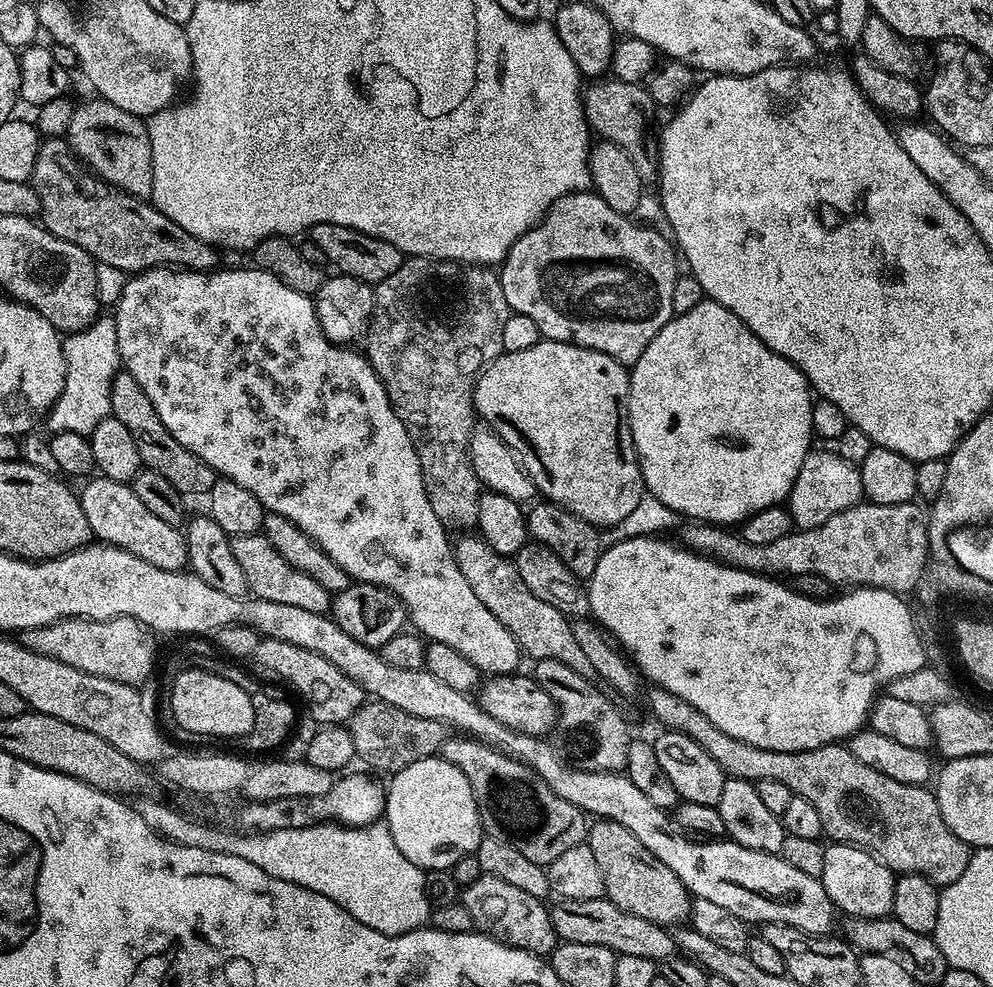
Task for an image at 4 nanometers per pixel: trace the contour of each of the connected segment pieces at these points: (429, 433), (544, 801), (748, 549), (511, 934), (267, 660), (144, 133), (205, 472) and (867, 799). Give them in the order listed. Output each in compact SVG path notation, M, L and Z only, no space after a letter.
M413 256L405 259L400 269L390 274L390 278L375 285L374 291L376 305L366 328L367 358L390 398L392 409L406 426L412 445L416 447L426 494L430 498L430 506L434 506L434 514L438 514L444 527L449 530L475 529L482 485L474 474L468 447L478 424L474 406L476 379L504 352L502 330L510 309L506 294L502 294L500 277L488 266Z
M452 734L442 742L438 755L466 774L466 782L470 782L478 806L483 835L498 838L498 842L514 846L514 850L530 858L530 862L545 866L570 850L570 846L585 843L585 813L566 802L566 798L558 798L537 772L504 755L499 748L467 734Z
M861 502L855 504L853 508L834 514L834 518L826 518L822 526L793 530L786 534L786 538L778 538L778 542L770 542L766 546L754 546L754 542L746 542L738 534L718 524L684 522L680 524L678 534L680 534L679 543L685 549L696 552L699 556L707 556L709 560L716 560L720 564L728 564L732 568L761 574L775 574L780 578L818 574L818 578L826 578L826 582L834 586L884 588L888 592L897 594L905 594L904 592L908 594L913 591L918 582L918 574L930 560L926 512L925 509L920 509L916 502L894 506Z
M481 875L478 882L463 885L462 902L466 910L470 910L470 918L474 918L476 928L484 935L502 942L506 946L514 946L518 950L526 950L535 956L551 957L556 949L558 937L552 925L552 914L544 900L534 898L534 894L526 894L517 890L503 878Z
M261 639L254 657L268 672L281 676L306 703L312 707L312 716L317 725L347 725L352 715L365 703L366 693L353 682L334 662L326 662L322 654L314 654L314 650L302 650L302 646L294 646L291 642Z
M91 99L85 104L76 104L66 137L68 145L100 179L121 188L126 194L148 200L156 187L156 170L147 123L141 117L114 106L114 102Z
M120 370L112 379L110 406L111 416L118 418L118 422L122 422L122 426L126 426L126 430L134 434L134 442L138 442L138 454L143 467L162 474L162 478L166 478L166 482L170 482L170 486L174 486L182 494L189 494L188 492L207 494L214 486L218 479L214 469L206 466L206 462L202 462L198 454L182 446L182 442L178 442L178 438L174 438L174 434L170 434L166 426L162 426L162 418L158 418L150 398L146 398L146 390L142 390L142 386L134 382L129 372Z
M655 686L647 690L648 708L661 724L661 729L694 738L694 742L698 742L714 762L718 762L725 777L753 782L775 778L778 782L786 782L792 795L807 798L818 810L824 836L829 841L865 848L893 873L913 872L925 876L937 886L962 878L970 848L942 820L936 794L931 787L894 782L894 778L886 778L886 774L870 770L870 766L858 762L858 758L854 758L848 747L840 742L805 752L762 750L758 746L750 746L750 742L738 742L738 738L722 734L722 730L718 730L702 710L698 710L698 706L690 706L690 702L678 698L678 694L670 694L670 690Z

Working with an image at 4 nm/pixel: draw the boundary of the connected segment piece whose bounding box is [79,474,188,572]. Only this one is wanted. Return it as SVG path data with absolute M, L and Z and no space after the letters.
M96 474L85 484L88 485L79 493L80 505L97 541L126 550L142 558L142 562L158 566L158 570L179 572L187 565L188 551L183 531L175 524L162 522L162 518L158 518L158 514L148 509L140 501L138 494L134 494L131 483L120 484L116 480Z

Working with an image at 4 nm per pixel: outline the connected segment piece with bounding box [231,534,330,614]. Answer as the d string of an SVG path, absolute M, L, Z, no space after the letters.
M263 534L255 536L234 536L231 537L234 559L238 561L238 566L242 566L242 571L246 574L248 591L255 599L266 602L282 602L285 606L300 606L302 610L312 610L314 612L327 613L330 608L330 594L314 582L308 574L302 574L302 570L294 570L274 546Z

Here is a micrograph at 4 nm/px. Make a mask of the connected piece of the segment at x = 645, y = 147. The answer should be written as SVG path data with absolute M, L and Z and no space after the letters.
M615 78L605 79L603 82L596 82L592 89L586 92L586 115L593 133L597 132L597 137L605 140L611 140L622 150L626 150L628 157L636 163L636 169L641 180L645 182L655 181L658 176L658 140L648 129L648 111L654 108L647 87L638 84L627 84Z

